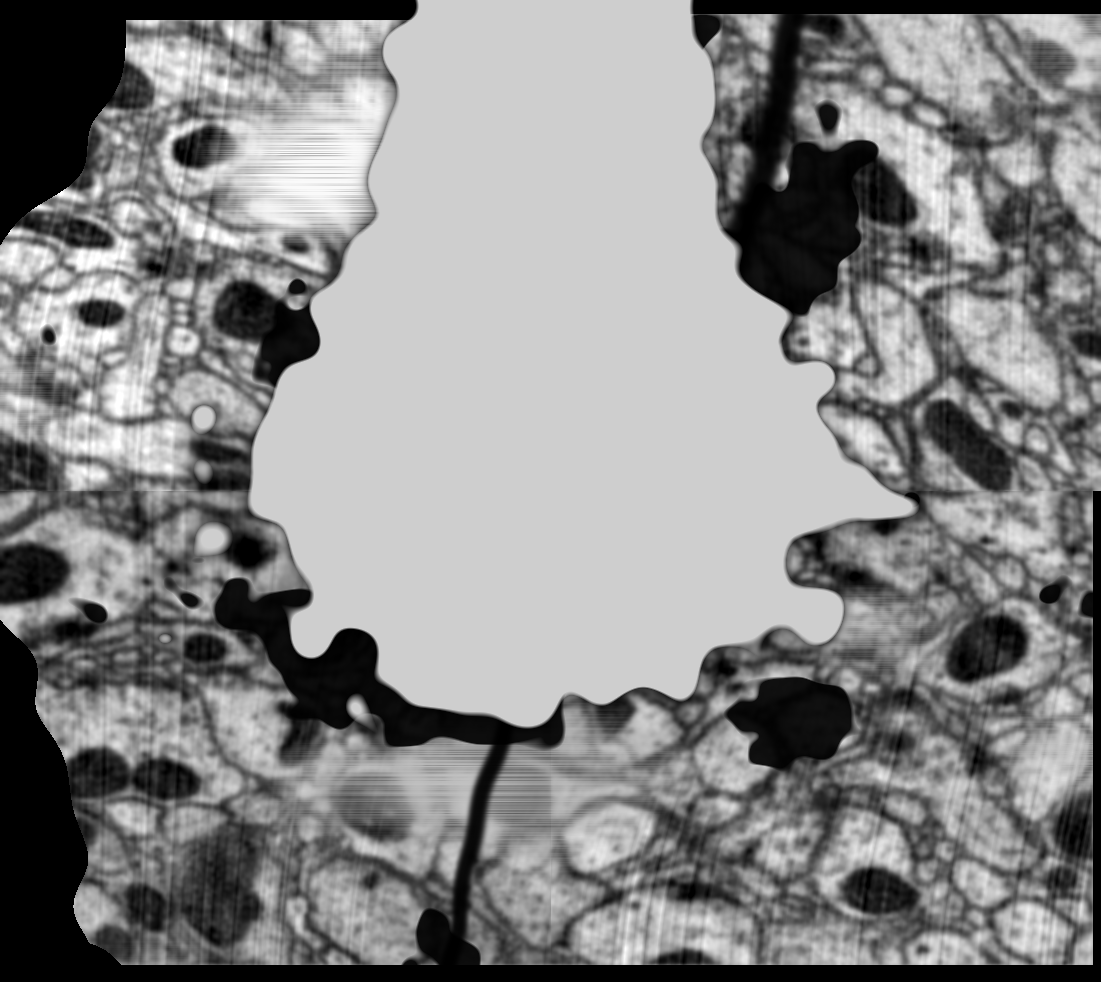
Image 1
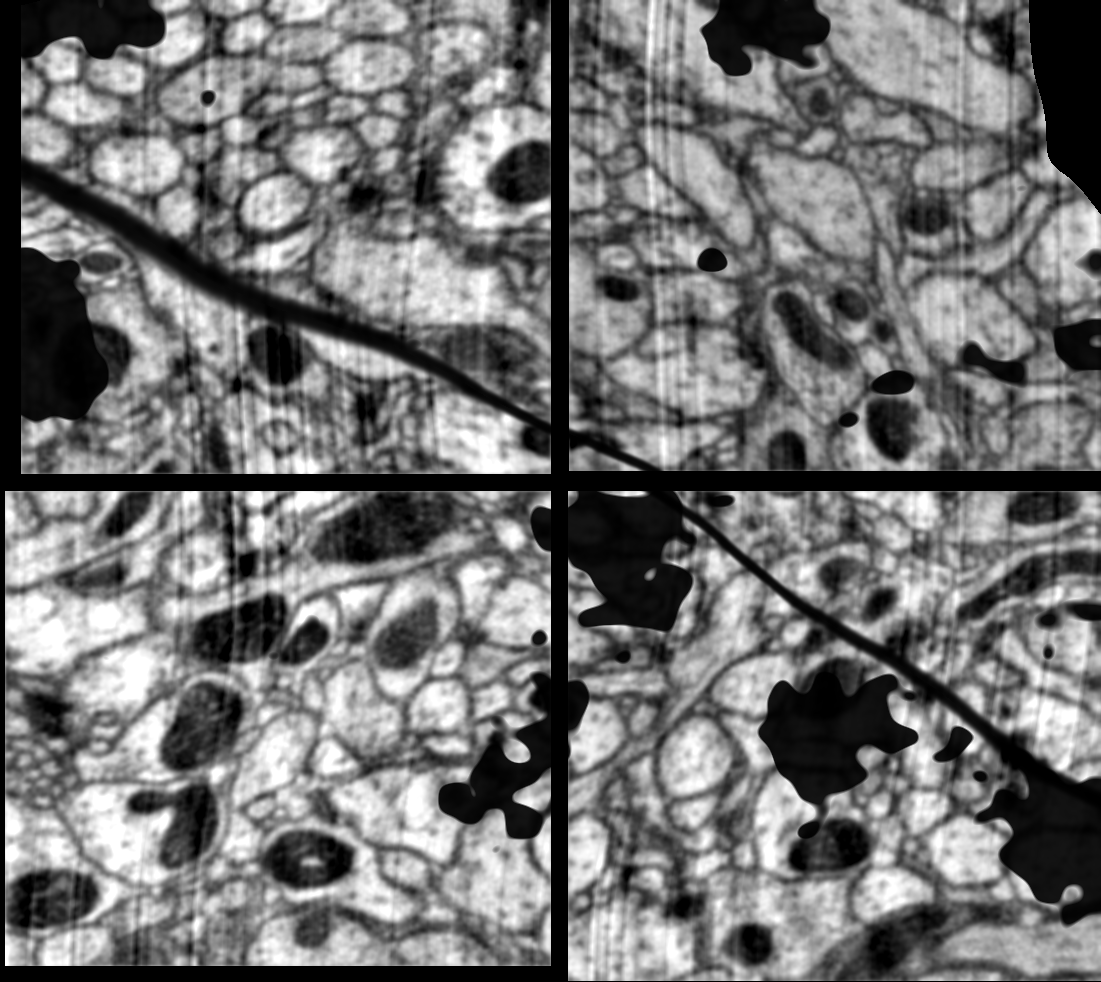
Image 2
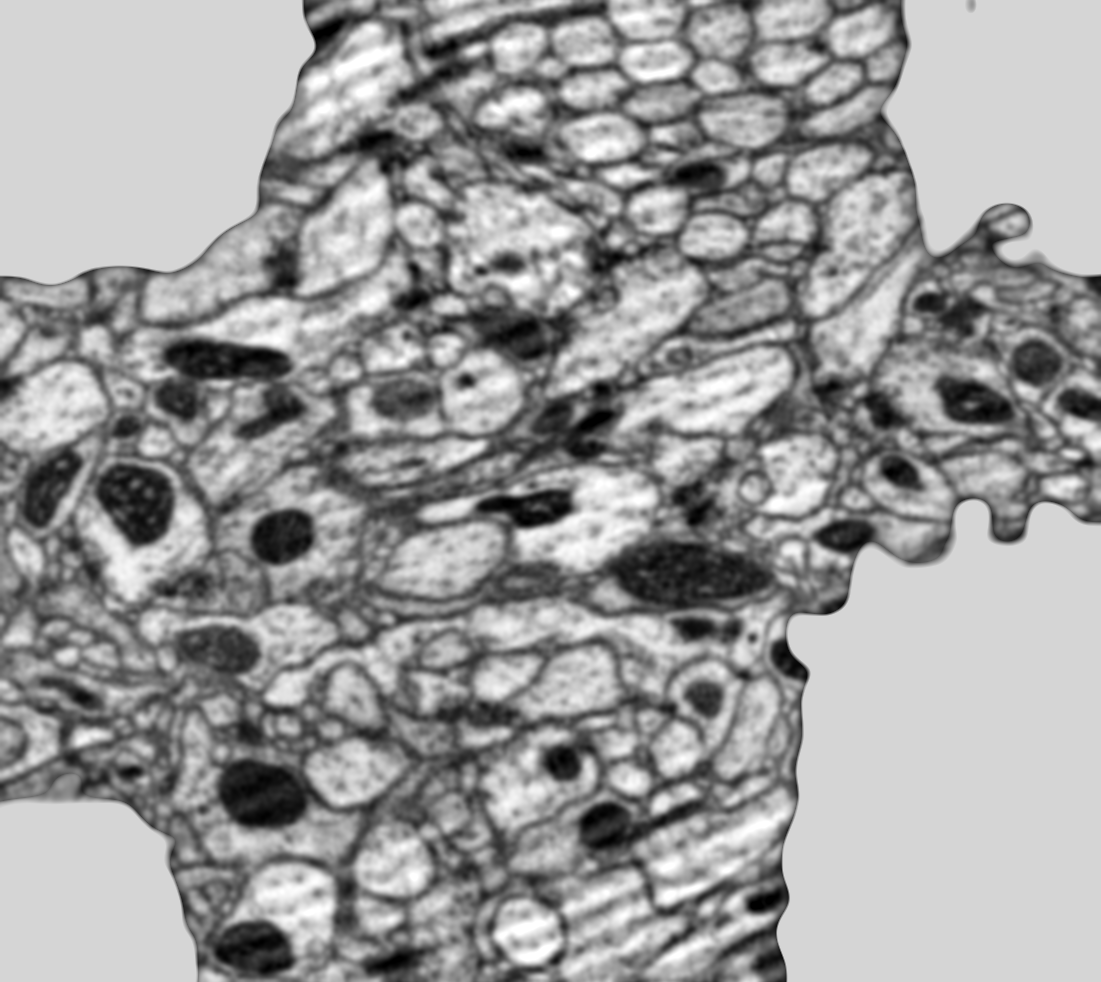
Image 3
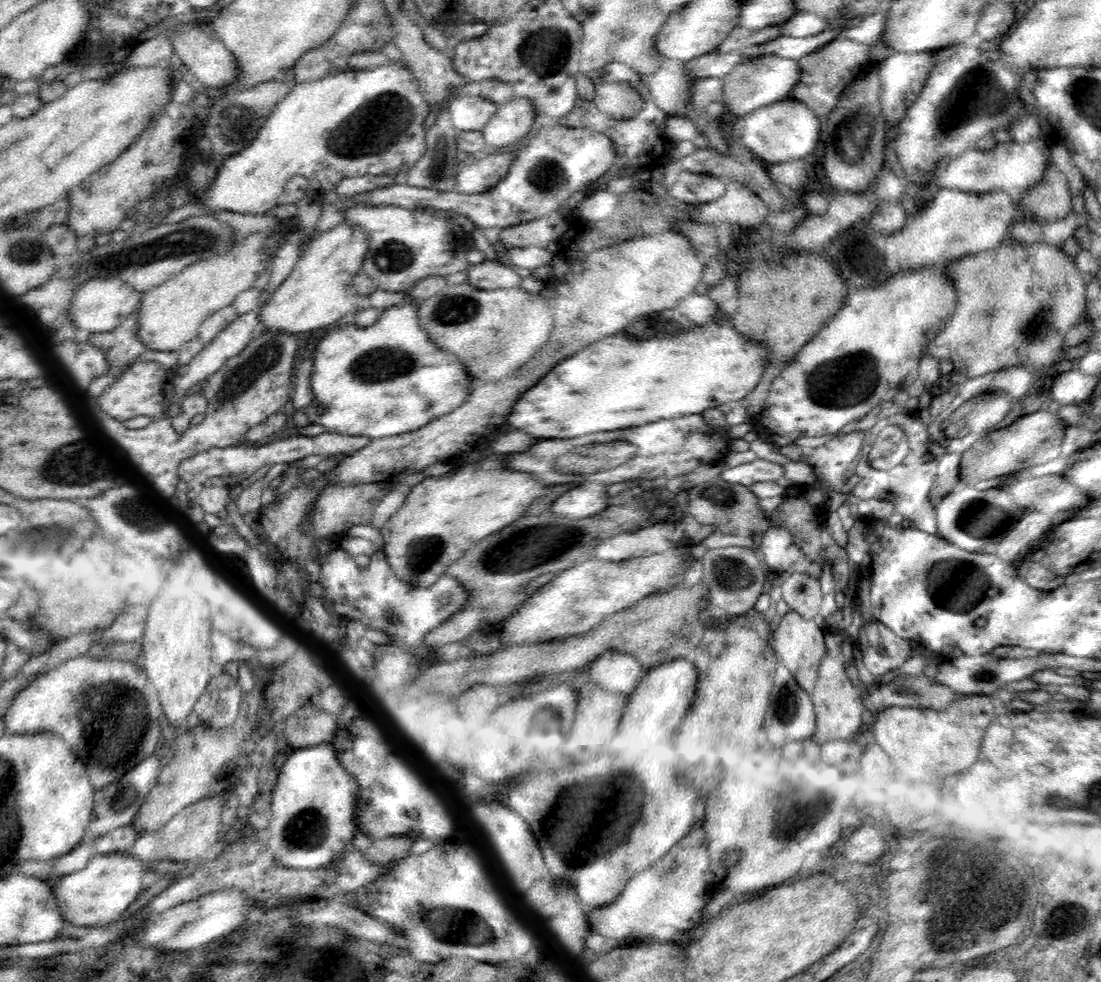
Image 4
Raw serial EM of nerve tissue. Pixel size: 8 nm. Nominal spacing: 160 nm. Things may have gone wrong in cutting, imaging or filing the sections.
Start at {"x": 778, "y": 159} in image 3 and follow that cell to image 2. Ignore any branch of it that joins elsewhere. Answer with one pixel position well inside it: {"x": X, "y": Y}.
{"x": 201, "y": 148}

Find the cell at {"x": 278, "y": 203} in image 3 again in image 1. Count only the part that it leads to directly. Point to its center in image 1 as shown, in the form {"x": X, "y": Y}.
{"x": 998, "y": 339}

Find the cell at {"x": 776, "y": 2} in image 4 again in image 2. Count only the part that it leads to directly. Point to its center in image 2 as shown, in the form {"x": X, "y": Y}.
{"x": 294, "y": 80}

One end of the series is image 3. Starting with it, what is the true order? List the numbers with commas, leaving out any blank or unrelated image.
3, 2, 1, 4

